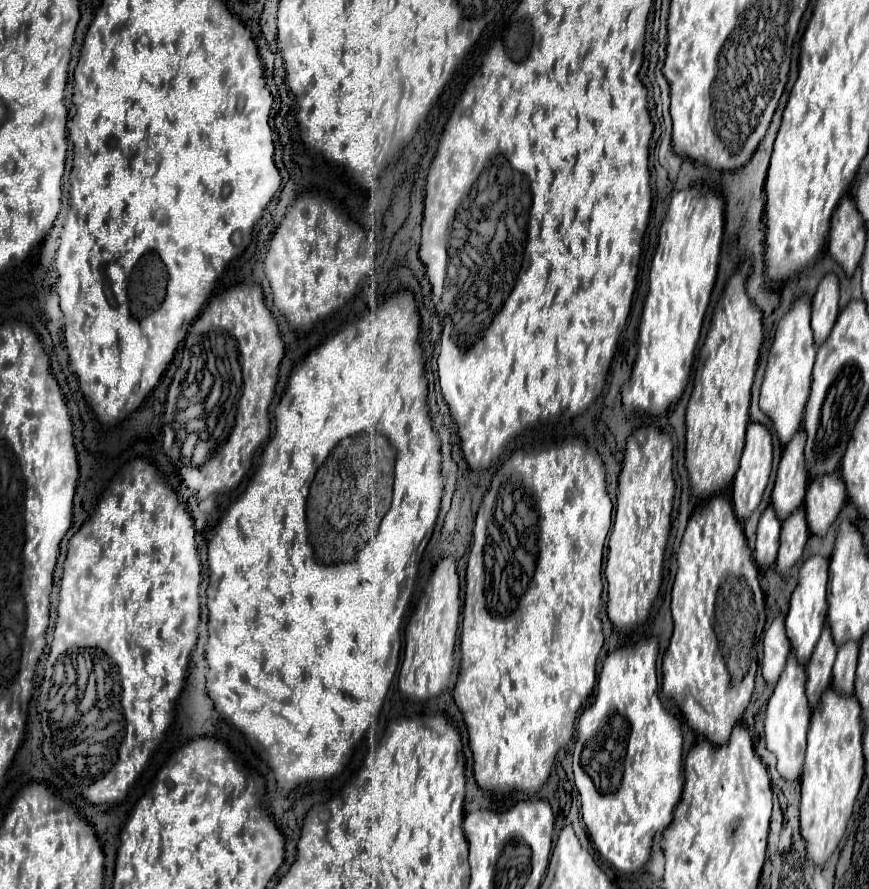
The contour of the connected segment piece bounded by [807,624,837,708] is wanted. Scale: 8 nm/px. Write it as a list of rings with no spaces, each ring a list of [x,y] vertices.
[[[825,624],[825,630],[821,632],[821,638],[813,650],[813,658],[807,664],[807,698],[811,708],[819,702],[819,696],[831,684],[831,668],[835,656],[837,656],[837,646],[831,638],[829,626]]]

